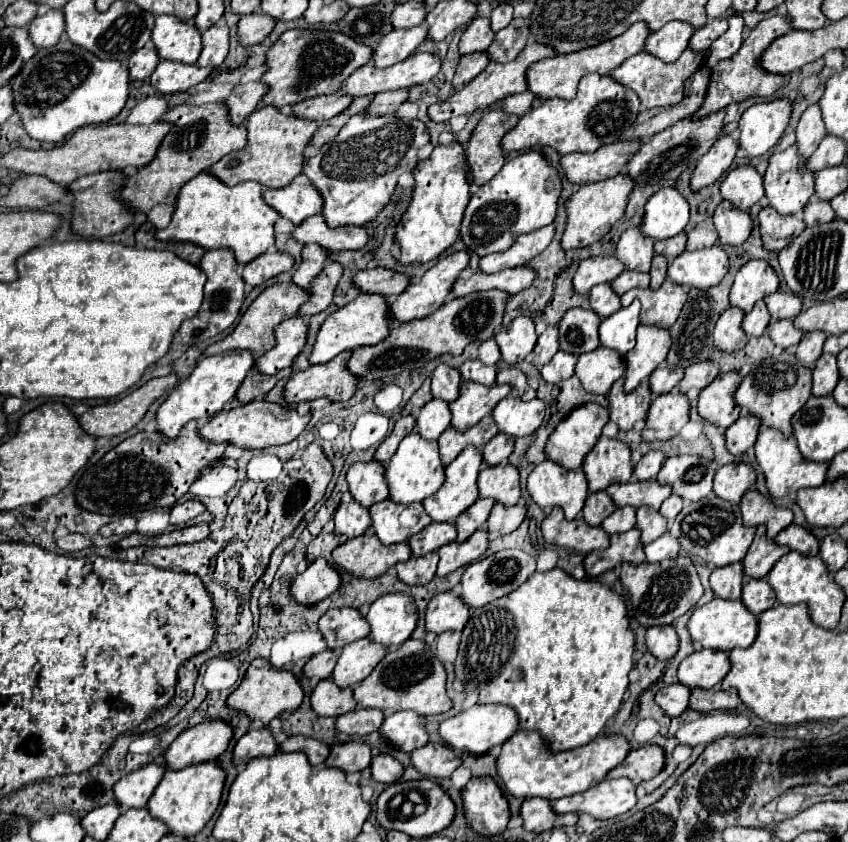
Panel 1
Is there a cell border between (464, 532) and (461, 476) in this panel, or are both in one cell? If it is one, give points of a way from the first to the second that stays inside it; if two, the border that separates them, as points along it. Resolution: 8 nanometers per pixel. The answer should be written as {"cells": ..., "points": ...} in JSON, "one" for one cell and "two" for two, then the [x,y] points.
{"cells":"two","points":[[455,522],[457,521],[457,518],[461,514],[463,514],[464,511],[467,511],[479,498]]}

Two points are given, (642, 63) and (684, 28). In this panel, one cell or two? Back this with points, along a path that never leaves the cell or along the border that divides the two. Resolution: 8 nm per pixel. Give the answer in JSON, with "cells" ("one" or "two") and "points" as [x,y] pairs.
{"cells":"two","points":[[643,50],[646,53],[649,53],[650,55],[653,55],[654,57],[661,59],[662,61],[664,61],[664,63],[673,63],[688,48]]}

